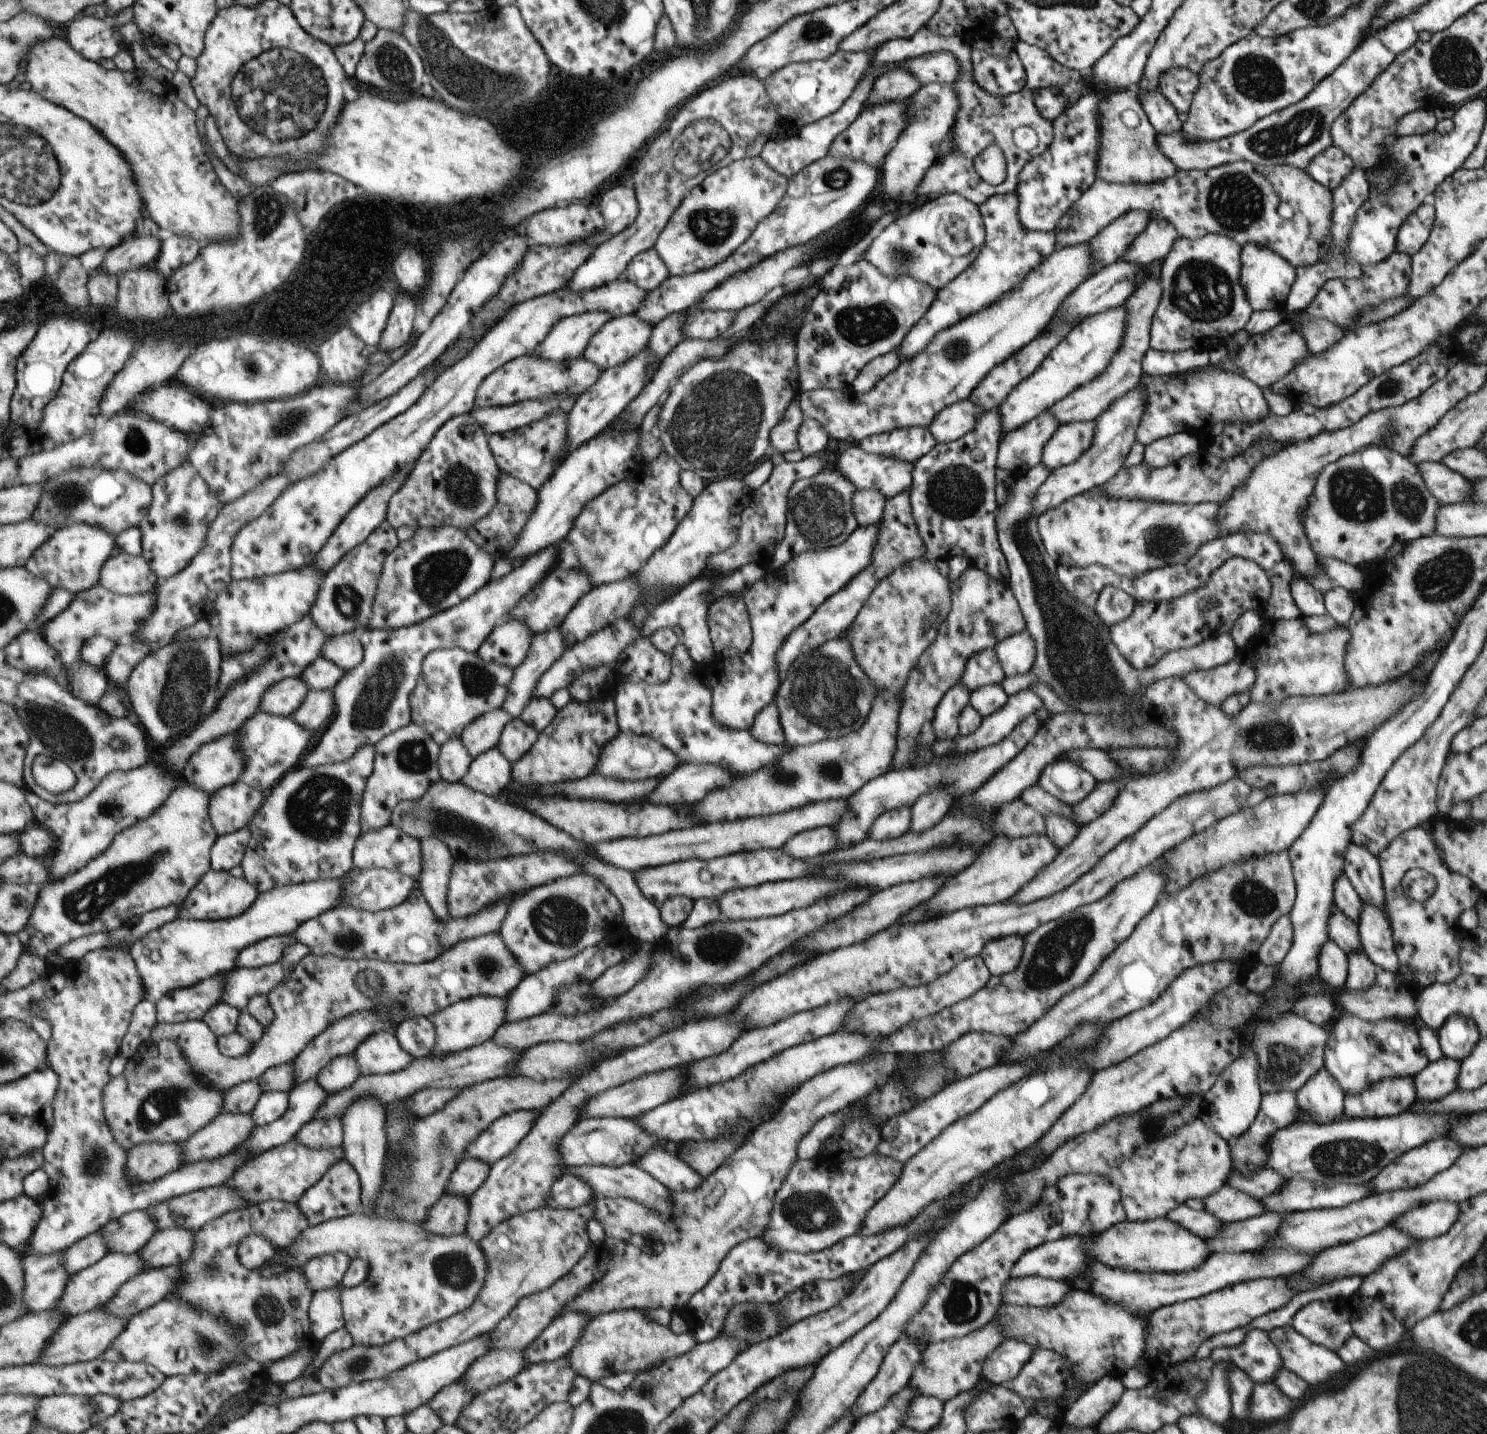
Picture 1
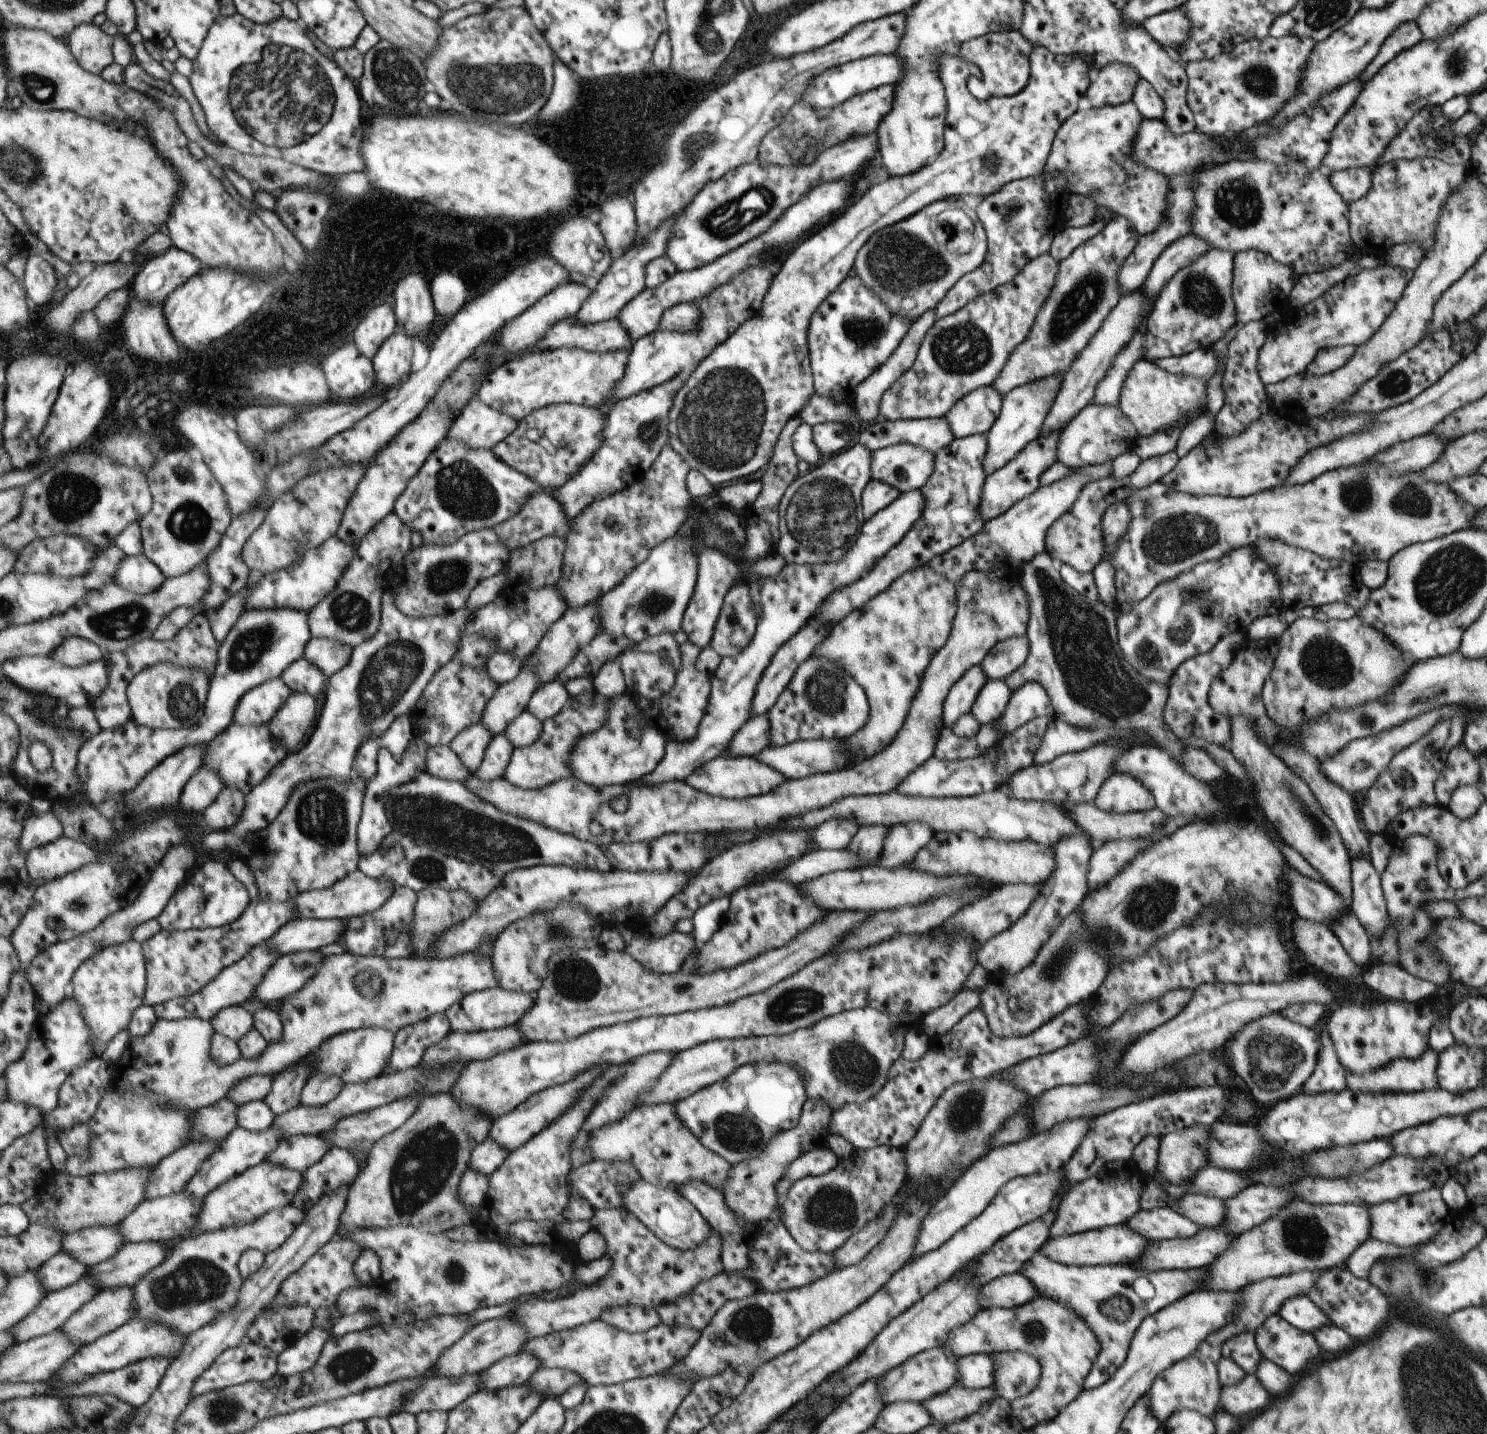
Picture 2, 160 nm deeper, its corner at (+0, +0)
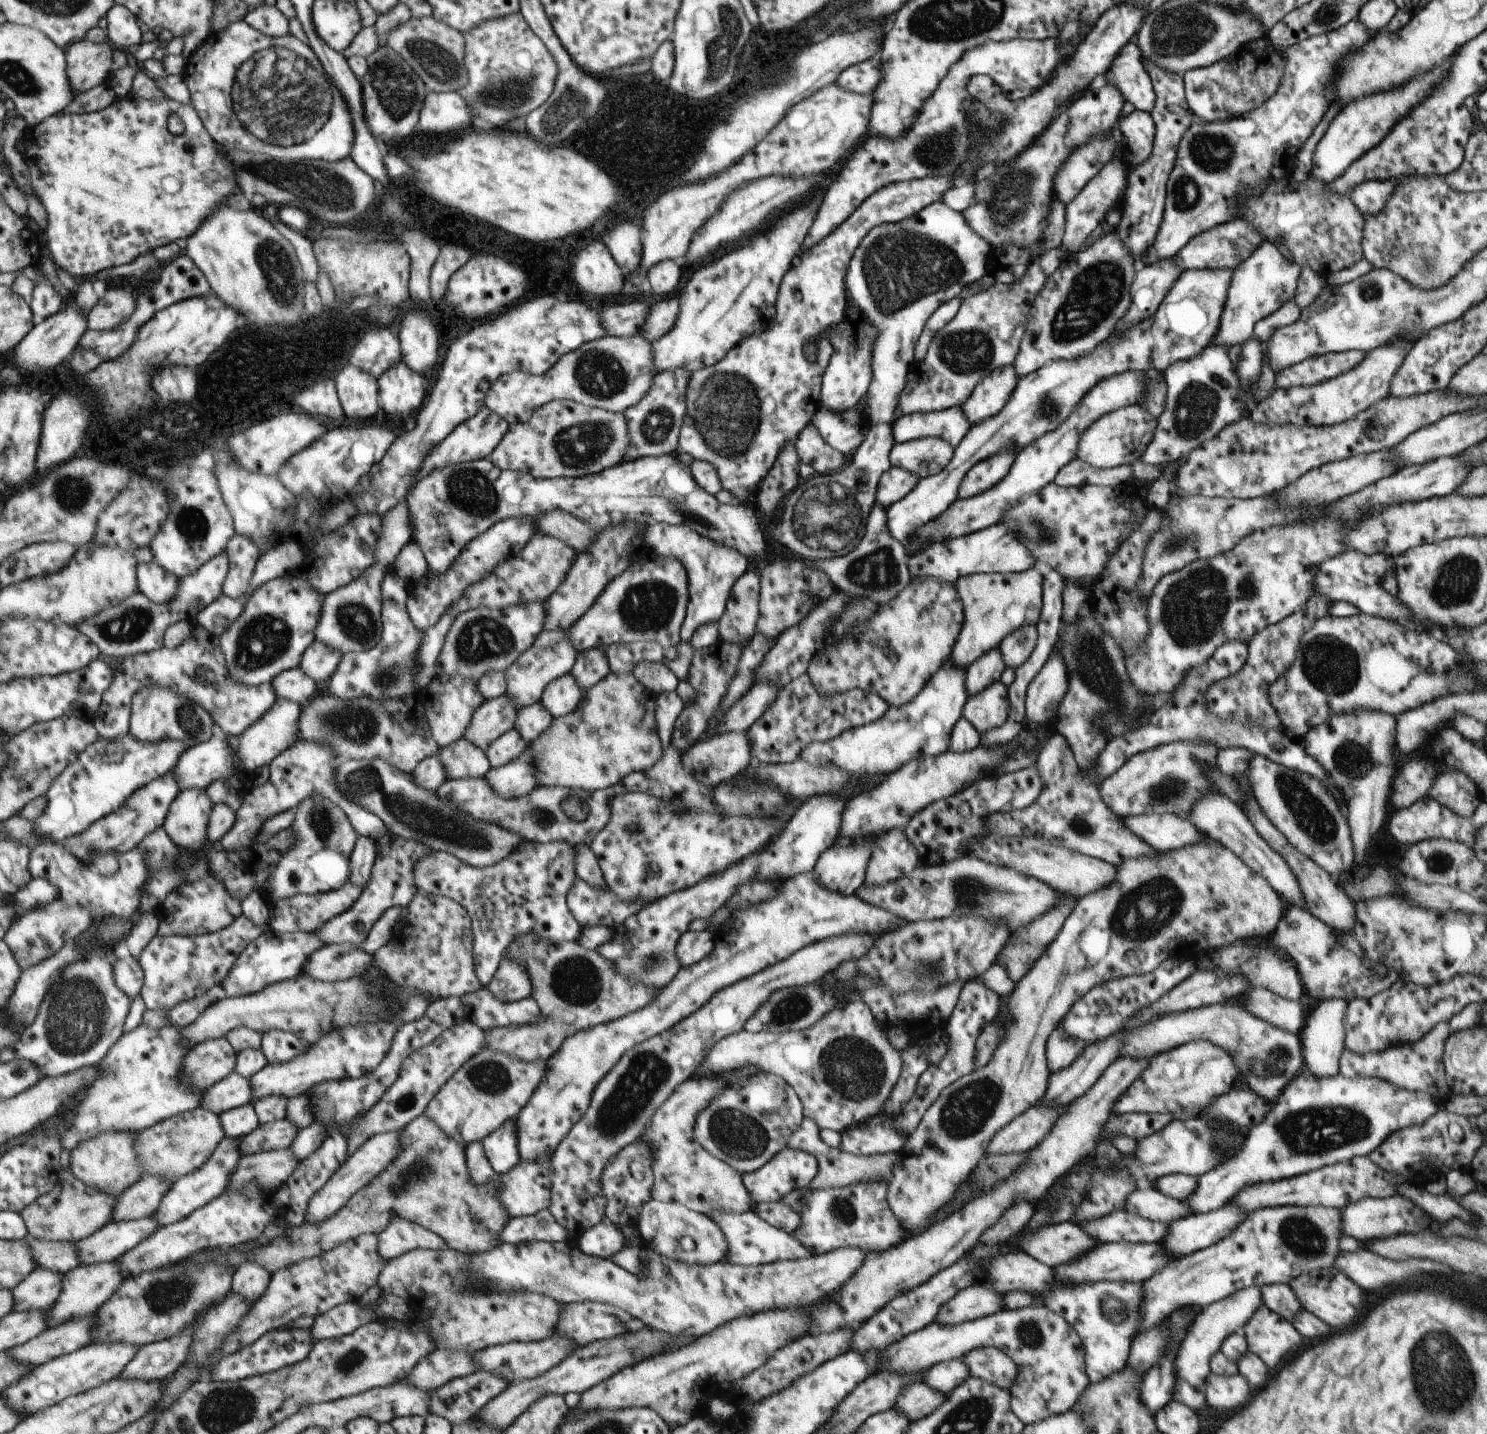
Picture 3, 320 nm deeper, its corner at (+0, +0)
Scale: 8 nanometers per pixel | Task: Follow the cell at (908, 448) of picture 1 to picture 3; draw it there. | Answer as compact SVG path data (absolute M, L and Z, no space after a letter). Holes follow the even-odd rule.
M960 405L935 412L899 414L892 422L893 438L902 443L921 437L941 437L953 448L969 430L970 422Z

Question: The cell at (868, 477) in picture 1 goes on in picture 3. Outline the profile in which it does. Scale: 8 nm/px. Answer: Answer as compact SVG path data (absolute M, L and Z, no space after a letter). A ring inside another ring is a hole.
M921 437L890 448L892 467L912 472L917 478L936 475L952 457L954 448L941 437Z

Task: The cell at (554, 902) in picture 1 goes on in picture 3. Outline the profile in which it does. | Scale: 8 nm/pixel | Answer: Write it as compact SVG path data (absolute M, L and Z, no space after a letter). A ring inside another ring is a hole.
M503 956L499 961L496 971L493 973L491 980L486 984L485 988L492 993L495 1000L504 1003L515 1002L519 999L527 998L532 994L529 972L525 970L524 963L515 961L514 958L508 959L506 956Z

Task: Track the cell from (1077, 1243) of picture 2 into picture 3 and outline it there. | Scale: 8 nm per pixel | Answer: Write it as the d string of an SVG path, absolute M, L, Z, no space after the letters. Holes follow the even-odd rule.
M1071 1221L1043 1225L1035 1230L1026 1225L1014 1238L1021 1251L1050 1267L1069 1262L1099 1244Z

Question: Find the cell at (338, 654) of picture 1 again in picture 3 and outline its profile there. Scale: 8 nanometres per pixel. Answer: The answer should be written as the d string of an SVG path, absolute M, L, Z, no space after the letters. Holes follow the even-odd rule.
M315 640L312 646L305 651L300 667L303 672L313 677L317 684L324 687L332 678L337 667L340 666L342 658L342 652Z

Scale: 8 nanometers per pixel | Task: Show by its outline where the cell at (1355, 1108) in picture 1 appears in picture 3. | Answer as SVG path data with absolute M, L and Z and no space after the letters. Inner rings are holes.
M1442 1022L1434 1024L1419 1040L1395 1043L1381 1051L1358 1055L1344 1048L1338 1060L1338 1073L1345 1078L1377 1077L1408 1091L1429 1092L1431 1097L1445 1102L1452 1095L1444 1077L1442 1063L1444 1042L1450 1033L1449 1023Z

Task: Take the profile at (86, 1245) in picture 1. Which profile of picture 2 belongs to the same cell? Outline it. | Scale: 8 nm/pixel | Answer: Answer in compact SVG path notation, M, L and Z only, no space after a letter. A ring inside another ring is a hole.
M61 1251L55 1258L39 1269L41 1284L48 1294L77 1284L90 1269L83 1260L77 1260L73 1254Z

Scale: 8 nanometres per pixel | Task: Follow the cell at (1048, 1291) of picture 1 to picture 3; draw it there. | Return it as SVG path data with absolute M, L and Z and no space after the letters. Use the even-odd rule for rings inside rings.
M969 1286L969 1288L963 1288L959 1290L951 1300L947 1300L943 1306L939 1306L937 1310L937 1316L935 1316L935 1322L937 1324L961 1324L961 1322L967 1322L971 1318L979 1318L979 1316L987 1316L991 1312L995 1313L1002 1310L999 1306L1001 1304L1002 1294L995 1294L987 1288L981 1288L981 1286Z

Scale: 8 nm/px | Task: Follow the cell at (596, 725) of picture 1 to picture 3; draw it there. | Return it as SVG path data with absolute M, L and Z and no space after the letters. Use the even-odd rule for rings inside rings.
M526 748L515 760L489 770L483 778L493 786L492 791L497 796L506 799L529 794L536 786L532 759Z

